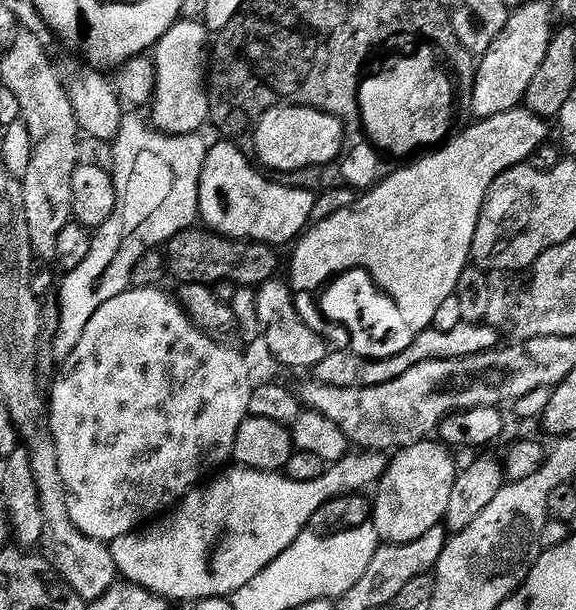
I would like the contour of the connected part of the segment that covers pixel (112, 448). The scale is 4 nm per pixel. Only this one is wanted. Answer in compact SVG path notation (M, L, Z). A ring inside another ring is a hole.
M154 286L128 288L125 292L121 292L121 296L113 296L113 300L101 304L101 308L93 312L93 320L85 324L85 332L81 332L81 340L77 340L77 348L73 348L73 352L62 363L63 371L56 376L55 383L49 386L49 425L57 450L57 468L61 472L63 487L67 489L69 516L73 516L73 524L77 524L82 534L98 542L108 544L115 542L119 538L124 538L126 534L132 533L144 520L160 512L170 511L172 507L183 501L186 494L196 489L208 475L218 471L220 469L218 466L222 462L230 463L235 452L237 428L241 428L241 424L251 414L249 400L253 381L251 382L251 370L247 367L246 360L238 354L240 351L213 341L191 321L178 301L172 295L170 298L161 289Z

